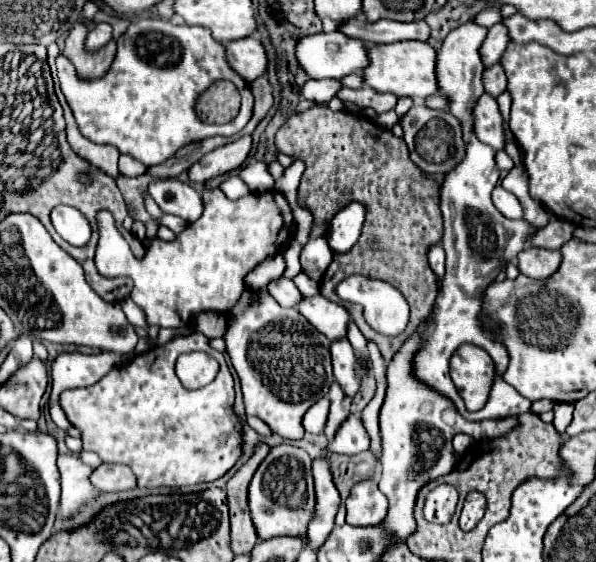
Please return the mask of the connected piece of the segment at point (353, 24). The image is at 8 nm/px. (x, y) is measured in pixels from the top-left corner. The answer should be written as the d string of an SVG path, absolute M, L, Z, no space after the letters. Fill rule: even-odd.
M353 18L345 22L339 30L351 38L361 38L371 44L393 44L393 42L403 42L403 40L427 42L431 36L431 28L425 20L421 22L393 22L393 20L367 22L365 18Z

